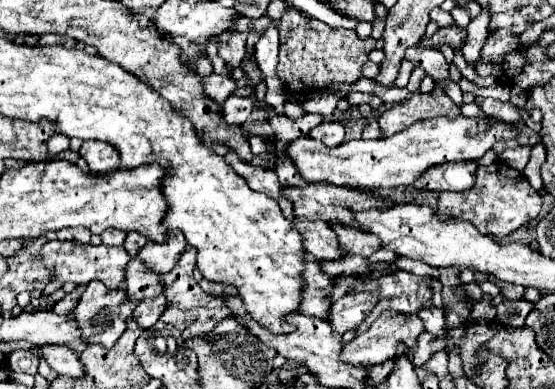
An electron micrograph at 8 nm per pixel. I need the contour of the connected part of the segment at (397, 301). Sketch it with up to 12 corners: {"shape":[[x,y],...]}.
{"shape":[[410,272],[362,280],[380,294],[372,314],[354,330],[362,334],[386,310],[420,312],[432,306],[426,278]]}

